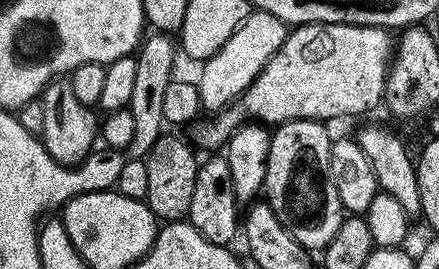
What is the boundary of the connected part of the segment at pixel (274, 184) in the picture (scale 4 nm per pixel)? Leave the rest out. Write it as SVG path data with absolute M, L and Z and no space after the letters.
M293 120L281 122L274 127L267 161L267 175L263 181L265 200L273 208L281 224L303 247L312 252L322 251L324 246L333 240L337 228L341 228L345 211L341 204L341 196L337 196L337 184L333 184L331 175L331 144L332 135L327 135L328 127L322 122L309 120Z

